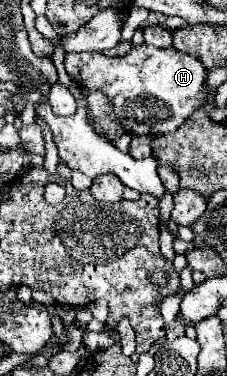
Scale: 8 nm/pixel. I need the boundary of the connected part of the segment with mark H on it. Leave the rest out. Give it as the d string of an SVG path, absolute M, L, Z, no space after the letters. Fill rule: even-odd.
M143 43L133 47L125 57L69 53L65 55L65 69L77 85L89 91L103 91L115 105L119 123L133 135L171 133L195 109L203 107L209 97L209 89L205 87L207 69L203 63L173 47L157 49Z

